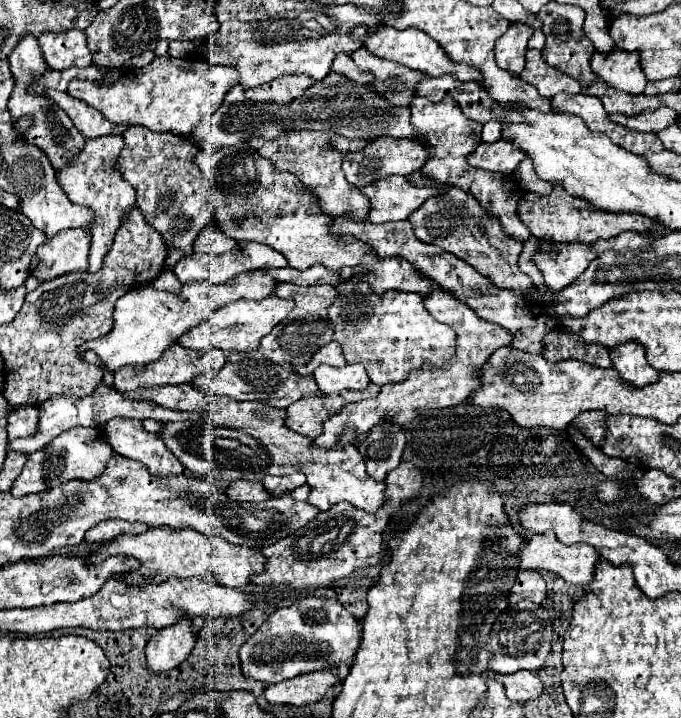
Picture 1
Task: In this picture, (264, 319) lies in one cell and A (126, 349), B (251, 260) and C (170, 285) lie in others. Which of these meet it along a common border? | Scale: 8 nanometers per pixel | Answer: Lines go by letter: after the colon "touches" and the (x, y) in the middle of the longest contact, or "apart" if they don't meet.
A: touches (221, 307)
B: apart
C: apart

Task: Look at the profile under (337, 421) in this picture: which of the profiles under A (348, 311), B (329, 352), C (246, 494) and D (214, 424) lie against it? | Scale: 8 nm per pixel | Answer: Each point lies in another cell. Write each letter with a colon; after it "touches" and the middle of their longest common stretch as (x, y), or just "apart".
A: touches (430, 366)
B: apart
C: apart
D: touches (322, 446)

